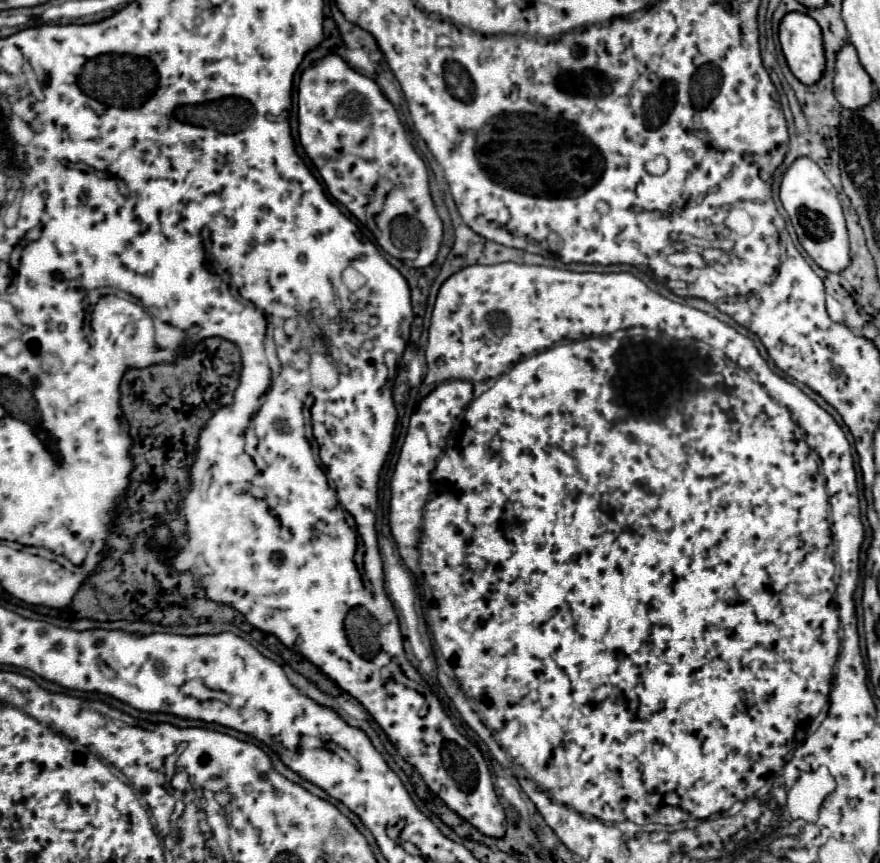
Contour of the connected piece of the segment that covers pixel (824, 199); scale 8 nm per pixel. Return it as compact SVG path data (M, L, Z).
M798 157L782 175L780 181L780 201L792 221L792 227L798 235L804 251L820 265L824 271L842 271L850 263L848 255L848 235L838 201L838 193L822 173L822 169L808 157Z

